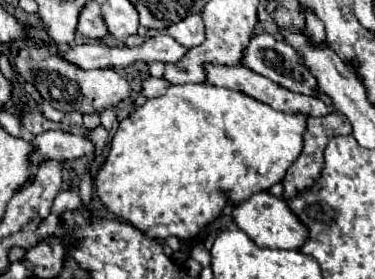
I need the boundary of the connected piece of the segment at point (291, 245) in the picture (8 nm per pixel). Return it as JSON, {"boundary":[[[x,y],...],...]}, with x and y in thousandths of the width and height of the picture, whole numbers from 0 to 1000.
{"boundary":[[[688,688],[656,724],[640,724],[635,738],[624,731],[619,760],[635,817],[645,817],[688,882],[704,889],[741,889],[741,896],[800,896],[811,867],[821,860],[821,824],[805,810],[800,781],[773,753],[773,738],[752,717],[736,710],[715,688]]]}

